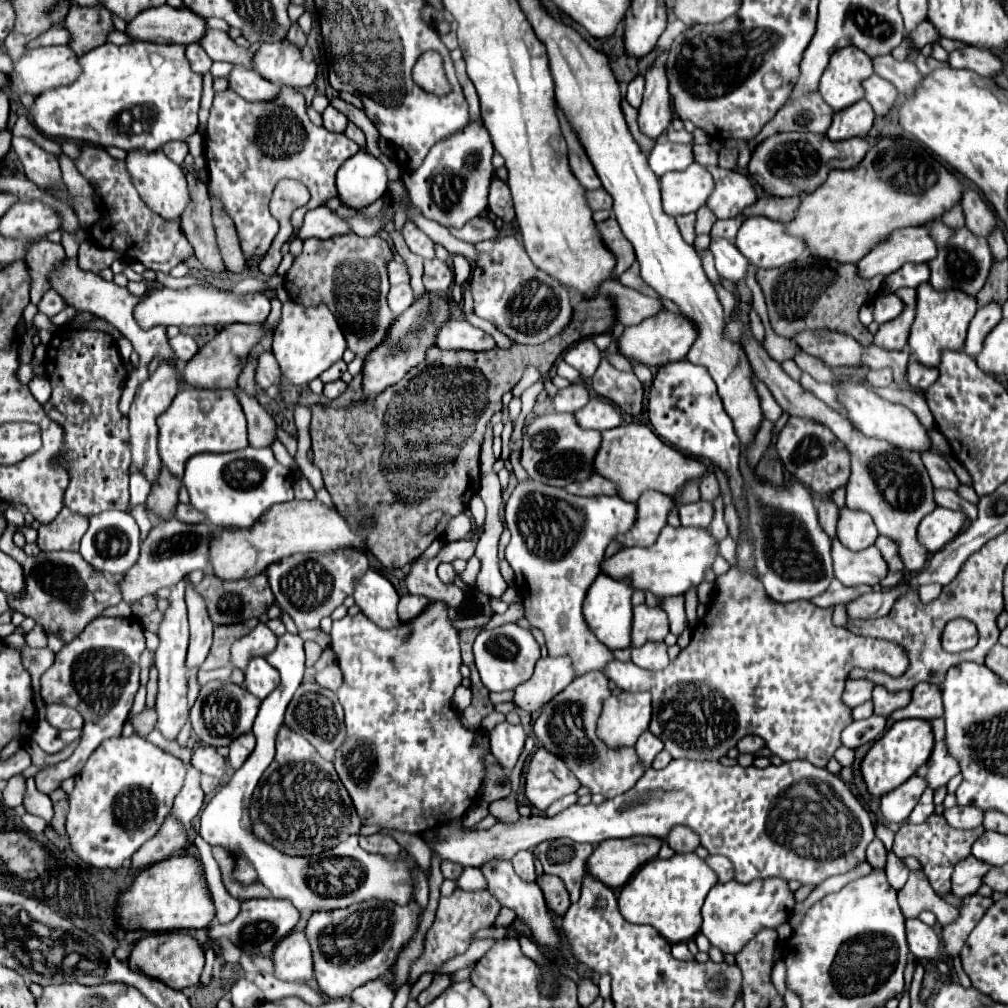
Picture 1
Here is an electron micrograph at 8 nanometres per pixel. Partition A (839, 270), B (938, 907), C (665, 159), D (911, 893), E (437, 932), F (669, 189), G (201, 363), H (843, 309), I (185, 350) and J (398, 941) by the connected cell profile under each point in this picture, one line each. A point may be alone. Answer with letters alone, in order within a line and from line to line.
A H
B D
C
E
F
G
I
J

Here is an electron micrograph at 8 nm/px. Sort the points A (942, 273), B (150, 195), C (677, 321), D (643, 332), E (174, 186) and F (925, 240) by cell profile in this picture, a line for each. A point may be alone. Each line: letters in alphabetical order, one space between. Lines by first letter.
A
B E
C D
F

